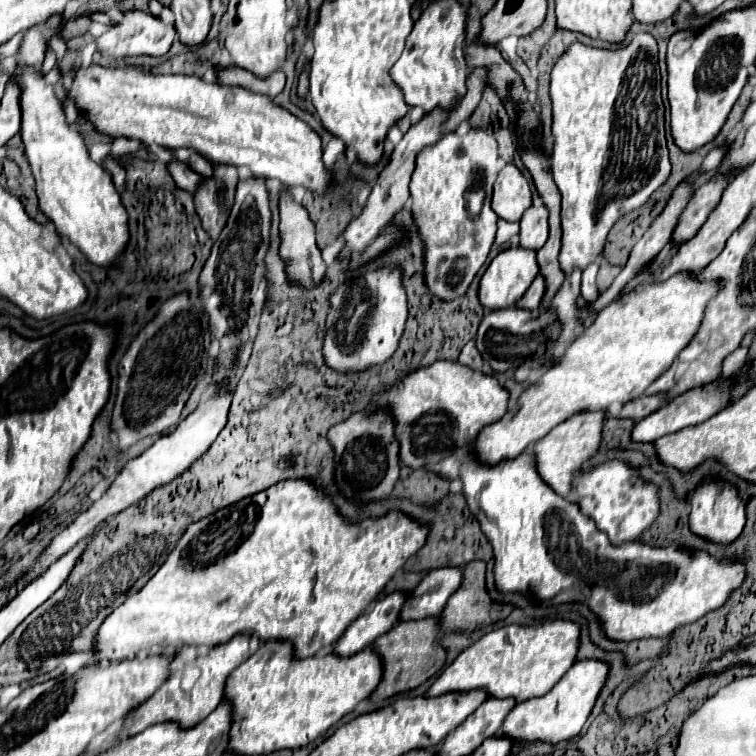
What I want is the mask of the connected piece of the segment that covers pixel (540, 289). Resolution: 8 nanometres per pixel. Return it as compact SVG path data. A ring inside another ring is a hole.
M538 274L536 278L534 278L534 282L532 282L532 286L526 290L526 294L518 300L518 308L526 308L526 310L538 310L540 308L540 302L542 302L542 298L544 298L544 294L546 294L546 282L544 282L544 278Z

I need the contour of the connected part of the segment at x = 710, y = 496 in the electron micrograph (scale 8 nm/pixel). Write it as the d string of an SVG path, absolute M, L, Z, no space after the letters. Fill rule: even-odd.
M704 482L702 486L696 488L696 492L690 498L690 530L692 534L698 534L700 538L706 538L708 542L714 544L730 544L734 542L746 522L746 512L744 512L744 502L738 498L738 492L734 486L724 484L724 482Z

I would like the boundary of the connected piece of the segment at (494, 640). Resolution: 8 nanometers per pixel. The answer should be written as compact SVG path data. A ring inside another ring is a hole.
M554 620L536 626L512 624L492 630L460 652L458 658L442 670L424 696L430 698L470 690L484 690L488 698L514 698L516 702L544 696L576 662L578 632L578 624L568 620Z

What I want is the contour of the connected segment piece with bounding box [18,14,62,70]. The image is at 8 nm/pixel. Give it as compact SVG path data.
M56 14L54 18L50 18L50 22L46 22L46 26L34 26L26 30L18 52L18 66L30 66L34 70L40 70L48 44L54 36L58 36L60 24L62 24L62 16Z

